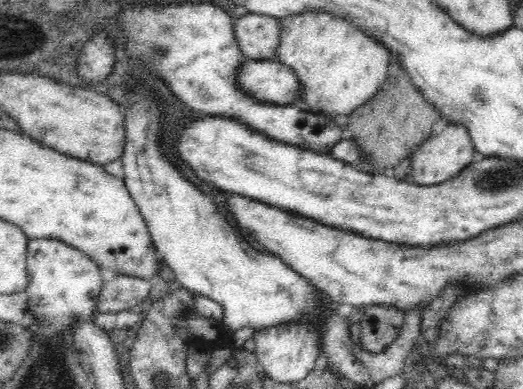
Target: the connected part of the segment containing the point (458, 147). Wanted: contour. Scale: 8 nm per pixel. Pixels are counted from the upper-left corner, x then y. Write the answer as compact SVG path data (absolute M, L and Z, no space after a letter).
M447 124L439 137L429 136L411 155L411 175L406 182L414 185L438 185L452 179L473 161L475 148L467 134L467 128L461 124Z

